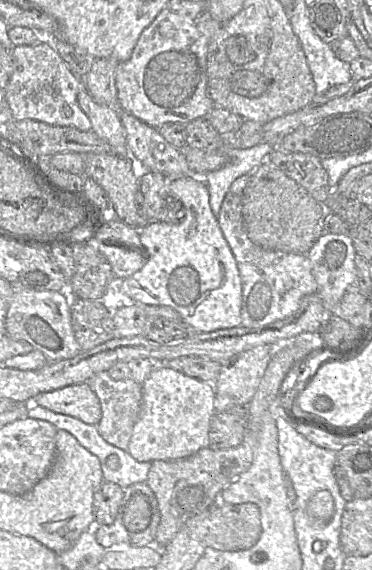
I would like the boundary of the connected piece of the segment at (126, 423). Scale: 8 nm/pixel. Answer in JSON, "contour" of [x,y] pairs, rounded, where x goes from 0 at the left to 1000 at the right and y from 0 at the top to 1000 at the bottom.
{"contour":[[[290,651],[261,654],[242,663],[237,672],[263,695],[272,709],[274,733],[258,746],[266,761],[293,779],[341,791],[379,716],[382,674],[355,663],[306,667]]]}

